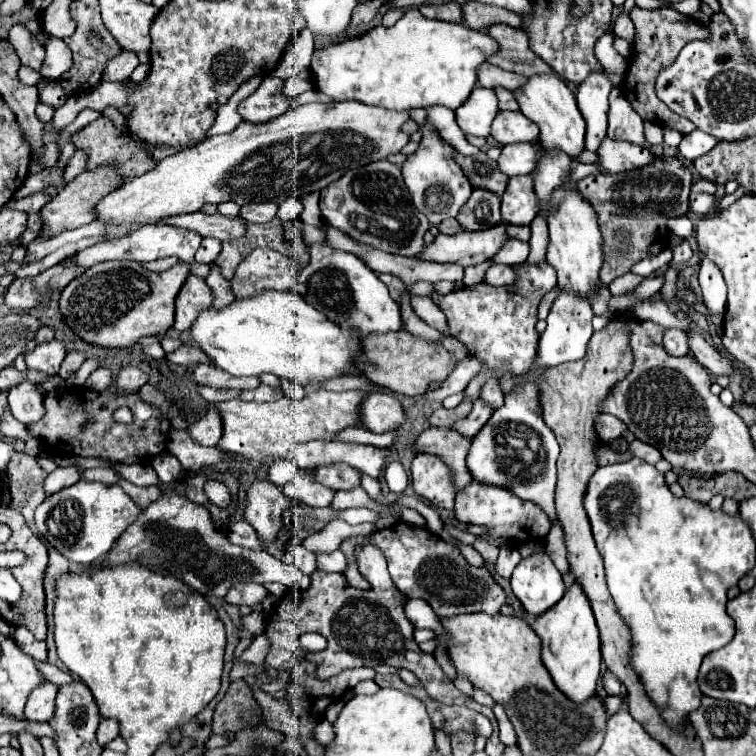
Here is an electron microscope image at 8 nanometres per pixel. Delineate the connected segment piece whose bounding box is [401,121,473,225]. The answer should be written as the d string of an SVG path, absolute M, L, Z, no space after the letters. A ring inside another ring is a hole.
M427 121L421 127L421 143L413 155L407 157L407 161L401 167L405 185L413 197L413 205L431 221L431 225L437 225L439 221L447 217L455 217L459 209L467 203L467 199L473 193L471 183L467 181L465 173L453 159L453 147L445 143L433 125Z

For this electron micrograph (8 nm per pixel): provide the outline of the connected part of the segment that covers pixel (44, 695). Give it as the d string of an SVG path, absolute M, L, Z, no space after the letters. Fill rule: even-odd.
M51 681L39 685L29 695L29 701L27 701L27 707L25 707L27 721L49 723L51 717L55 715L55 695L57 695L57 687Z

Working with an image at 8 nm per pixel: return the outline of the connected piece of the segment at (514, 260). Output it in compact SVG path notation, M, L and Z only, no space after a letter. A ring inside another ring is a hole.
M509 239L503 245L503 249L493 257L493 261L501 263L501 265L515 267L515 265L523 263L527 259L527 255L529 255L529 243L523 243L519 239Z

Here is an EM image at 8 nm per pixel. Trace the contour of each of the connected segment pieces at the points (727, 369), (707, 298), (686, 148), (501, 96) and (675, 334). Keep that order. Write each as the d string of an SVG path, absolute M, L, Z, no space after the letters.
M689 333L689 347L691 347L691 353L695 355L695 359L703 367L707 367L715 377L719 377L719 375L731 377L735 373L731 361L727 357L723 357L713 345L709 345L699 333Z
M707 257L701 261L699 285L703 291L703 303L707 305L707 309L715 315L723 315L725 301L727 301L727 287L725 287L721 271Z
M695 129L693 133L689 133L689 135L683 137L683 141L679 145L679 153L685 159L695 161L697 157L705 155L707 151L711 151L717 143L721 143L721 141L715 139L715 137L711 137L711 135L707 135L707 133L703 133L703 131L699 131L699 129Z
M503 87L495 89L497 99L499 99L499 109L509 109L509 111L519 111L519 103L515 99L515 95Z
M669 329L663 337L663 345L667 349L667 353L679 357L679 355L687 355L689 347L687 347L687 333L681 329Z

